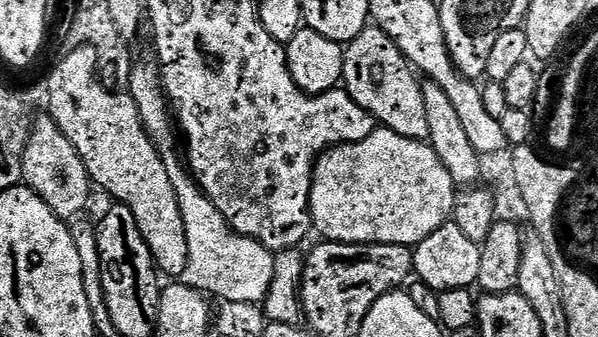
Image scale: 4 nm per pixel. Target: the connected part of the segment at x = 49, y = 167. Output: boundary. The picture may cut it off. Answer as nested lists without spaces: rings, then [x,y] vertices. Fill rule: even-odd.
[[[47,115],[35,118],[32,133],[28,136],[24,152],[23,184],[33,189],[61,219],[79,218],[92,197],[94,182],[89,177],[74,143],[70,143],[70,139],[62,135],[62,131]]]

